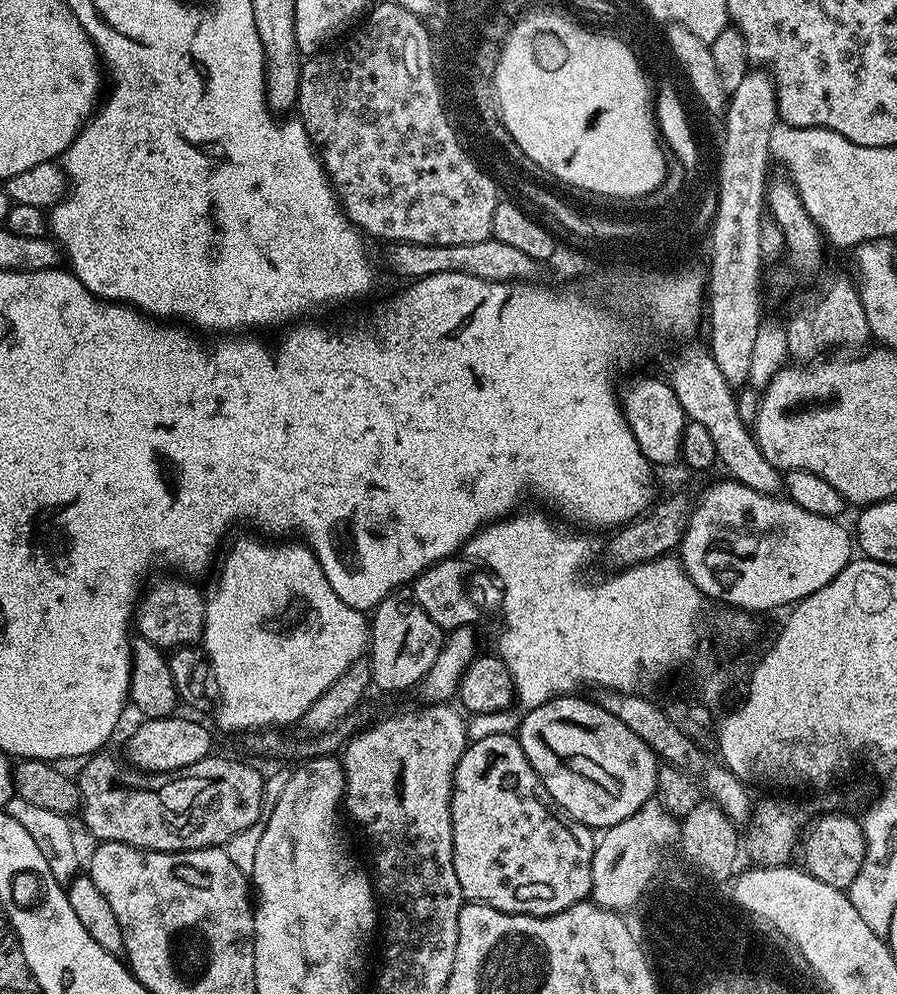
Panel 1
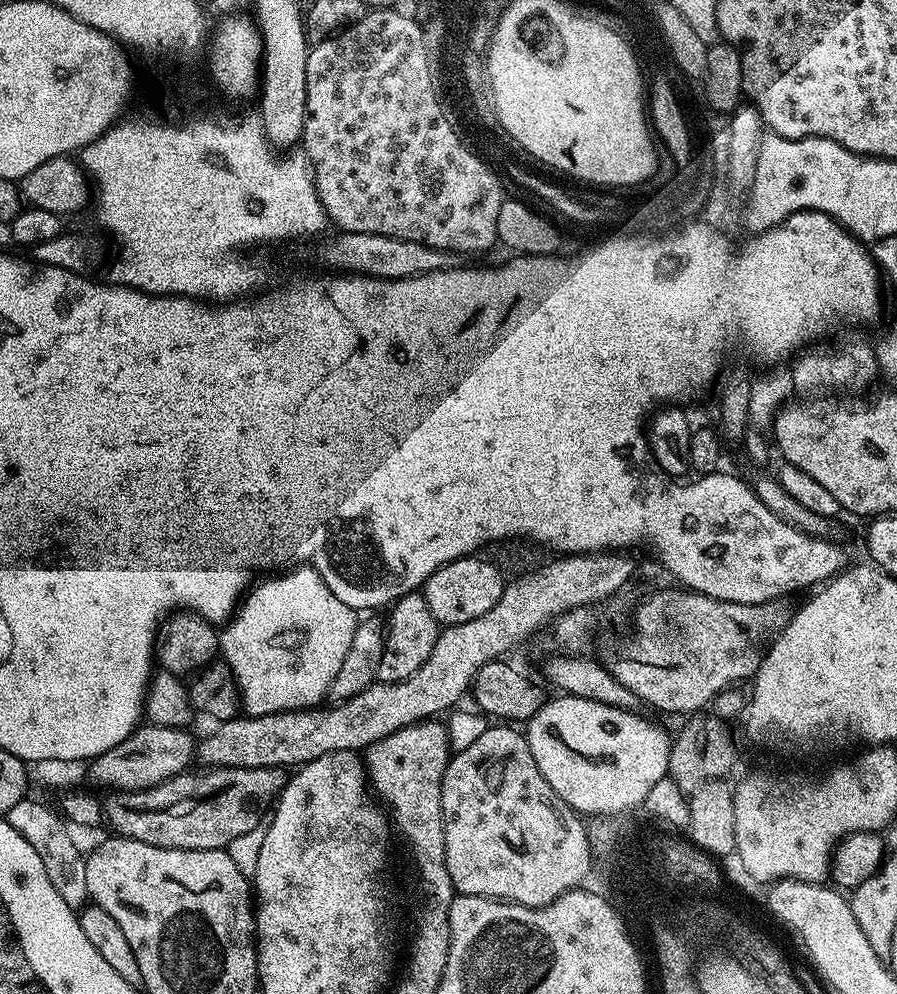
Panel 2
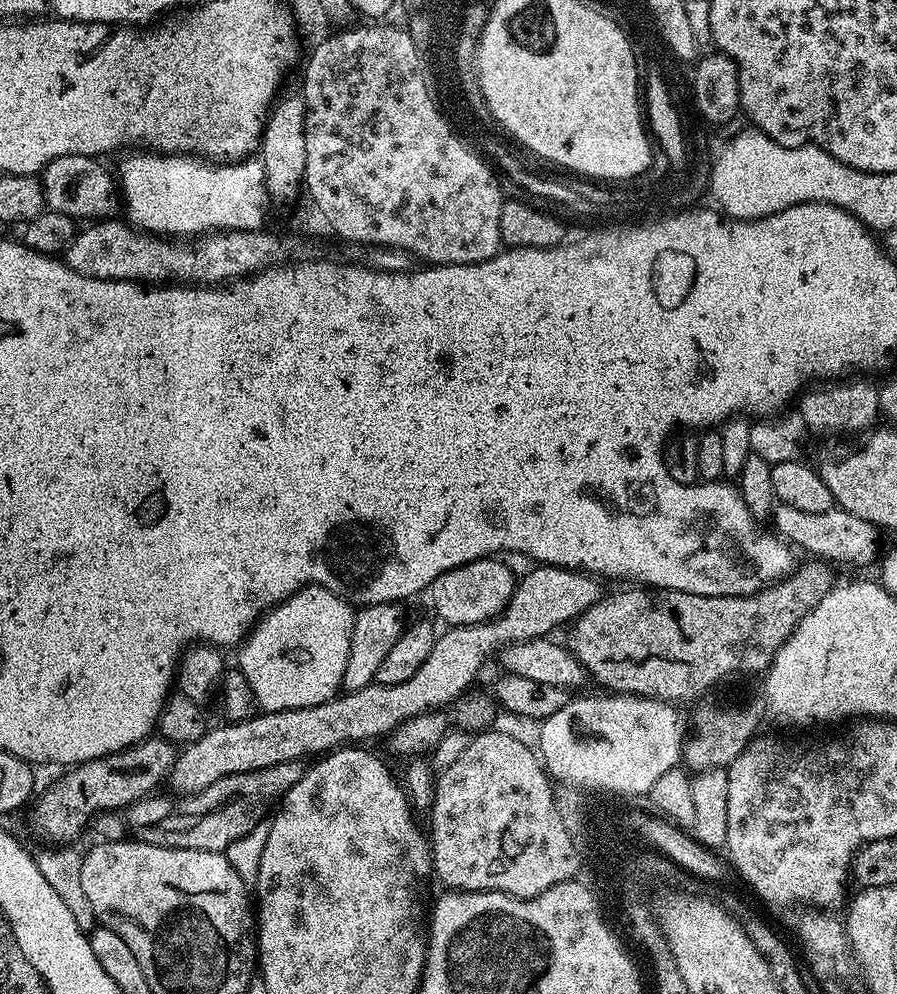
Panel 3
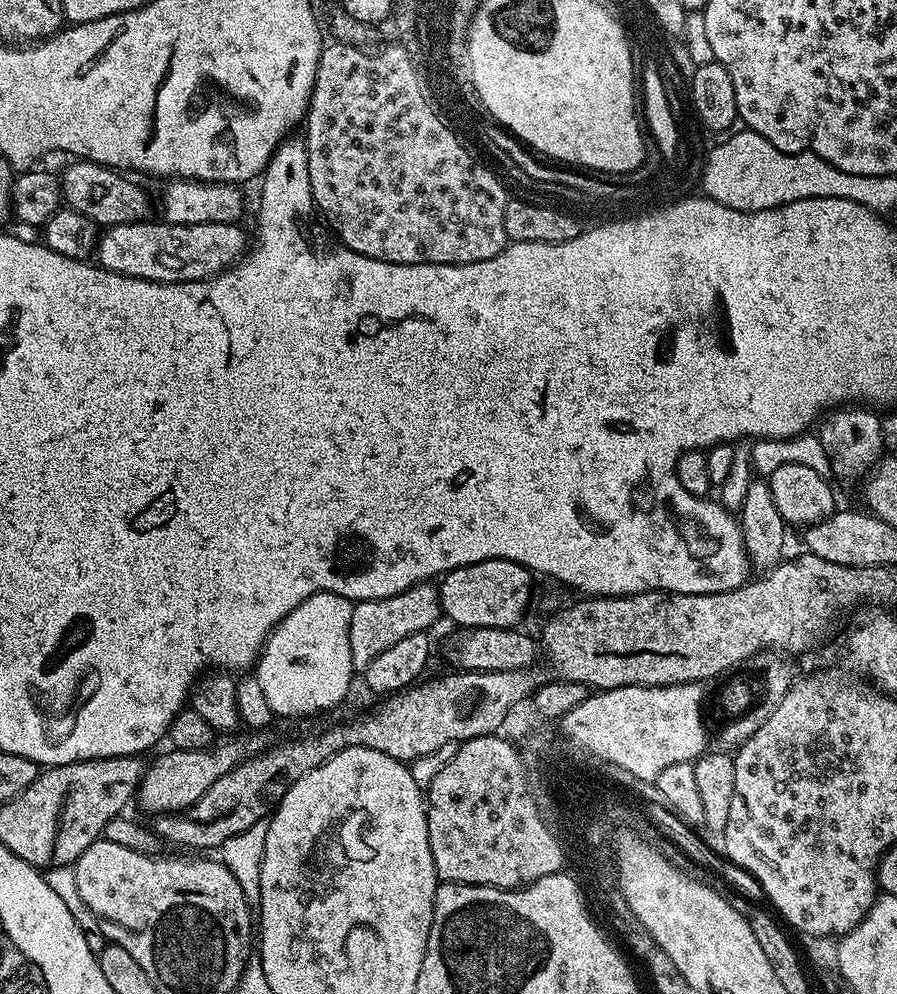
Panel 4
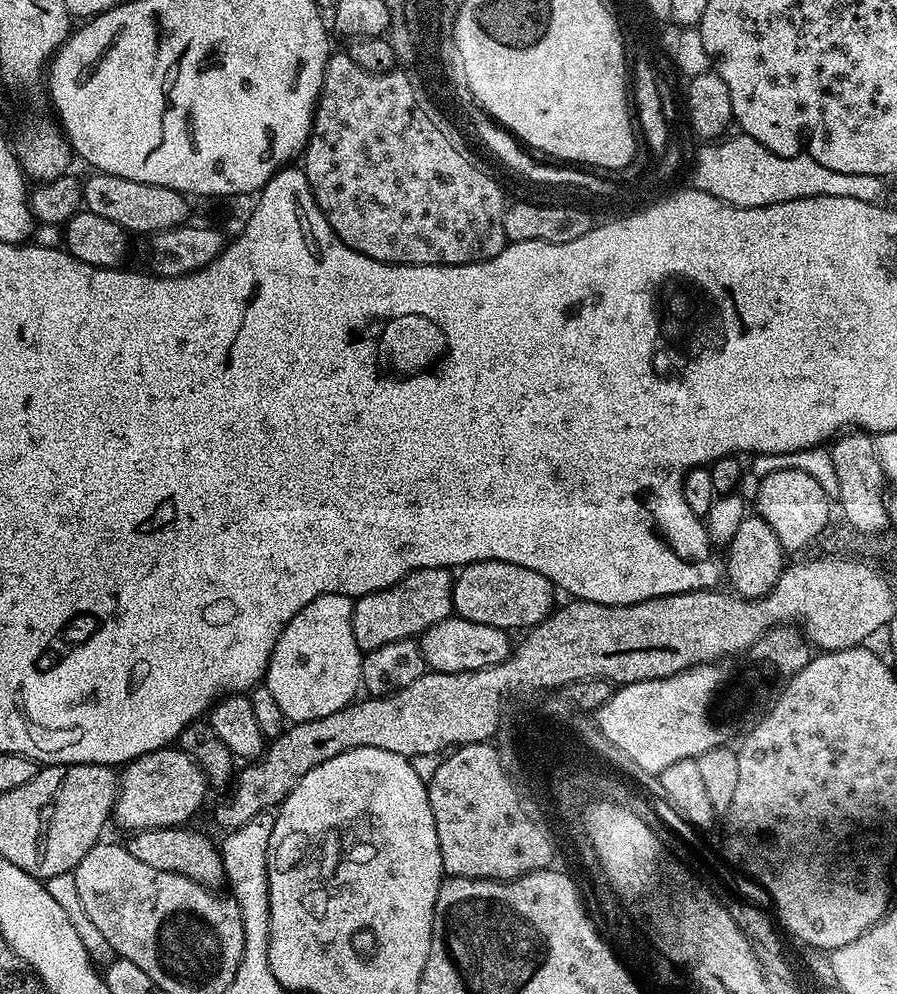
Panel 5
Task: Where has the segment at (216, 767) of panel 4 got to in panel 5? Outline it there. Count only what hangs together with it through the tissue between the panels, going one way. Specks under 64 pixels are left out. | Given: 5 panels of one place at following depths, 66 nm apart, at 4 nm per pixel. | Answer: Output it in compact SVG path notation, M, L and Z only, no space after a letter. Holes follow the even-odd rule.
M169 746L126 764L118 788L120 793L113 808L113 821L126 832L133 832L187 825L188 819L199 810L204 795L210 792L210 781L188 753Z

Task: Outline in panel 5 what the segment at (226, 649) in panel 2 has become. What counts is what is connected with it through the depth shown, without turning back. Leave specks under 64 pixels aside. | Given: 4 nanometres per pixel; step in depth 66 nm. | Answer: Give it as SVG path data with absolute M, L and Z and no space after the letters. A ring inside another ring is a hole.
M335 592L314 598L282 630L278 642L268 660L266 687L282 710L285 721L301 724L307 720L326 718L326 714L334 714L334 710L342 710L357 699L362 688L360 679L360 661L362 653L358 642L354 642L354 626L352 625L353 597L343 596Z

